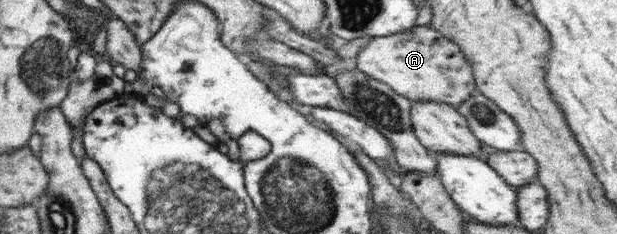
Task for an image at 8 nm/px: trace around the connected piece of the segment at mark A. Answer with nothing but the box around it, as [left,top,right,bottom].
[356,25,478,106]

